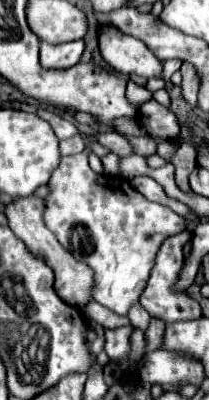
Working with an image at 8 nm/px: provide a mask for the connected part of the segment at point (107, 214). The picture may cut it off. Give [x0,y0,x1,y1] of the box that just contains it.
[45,151,185,315]

